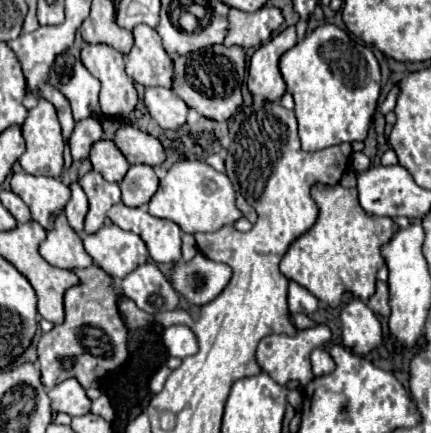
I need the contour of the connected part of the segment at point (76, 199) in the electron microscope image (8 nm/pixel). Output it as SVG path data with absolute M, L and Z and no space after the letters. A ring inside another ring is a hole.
M72 184L70 188L72 188L72 198L70 198L68 206L64 208L64 212L68 216L68 222L70 222L72 230L76 234L82 234L84 232L84 228L82 228L84 226L84 216L88 212L88 198L78 184Z

